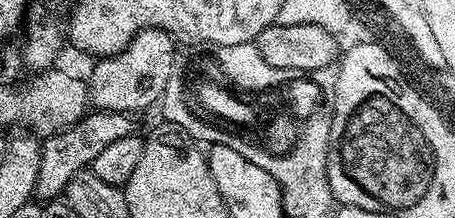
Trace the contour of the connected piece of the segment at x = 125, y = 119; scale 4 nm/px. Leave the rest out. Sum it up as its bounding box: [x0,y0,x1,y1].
[36,110,135,200]

